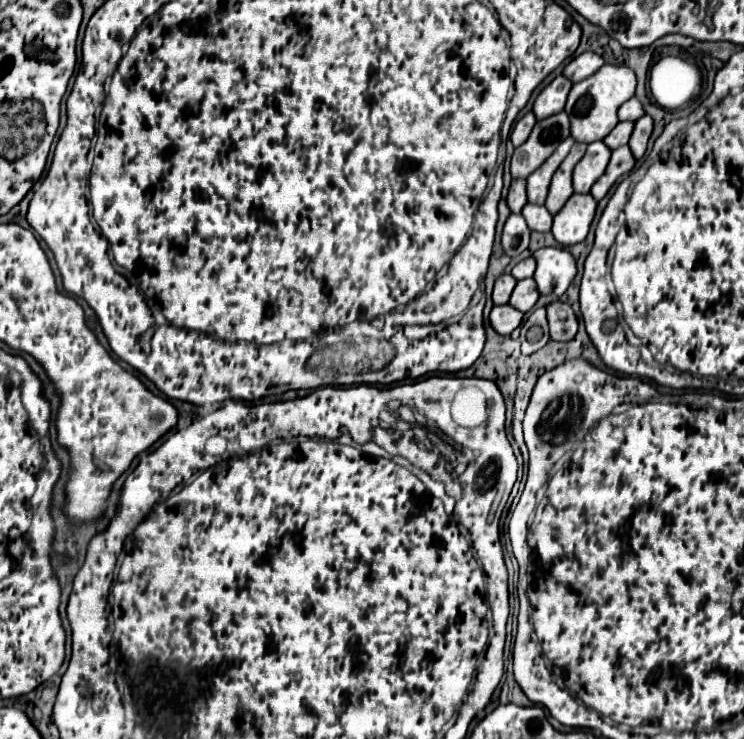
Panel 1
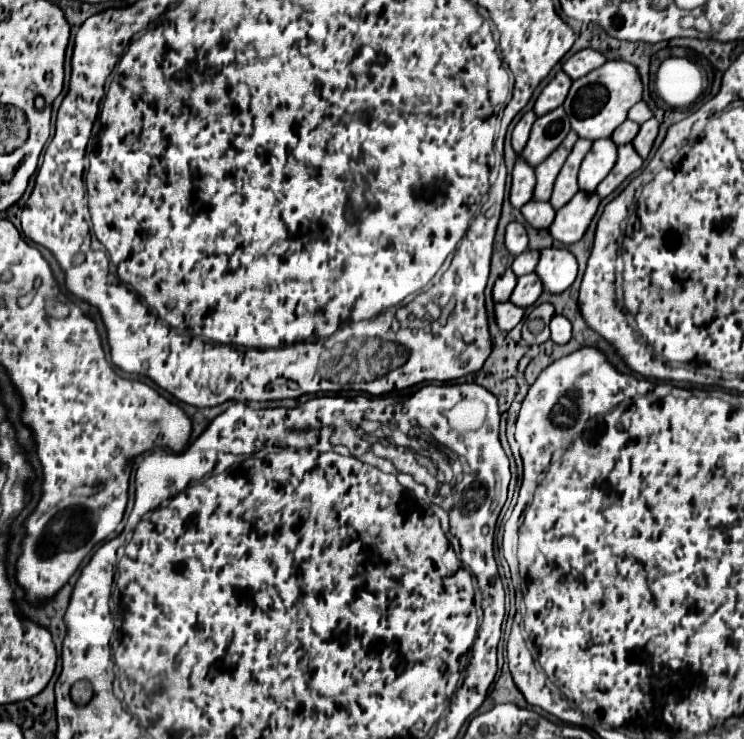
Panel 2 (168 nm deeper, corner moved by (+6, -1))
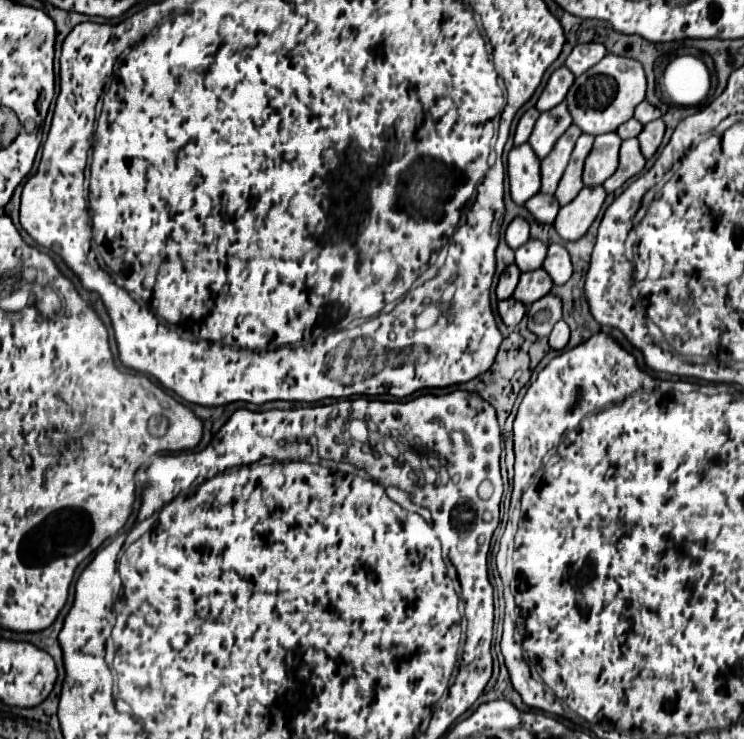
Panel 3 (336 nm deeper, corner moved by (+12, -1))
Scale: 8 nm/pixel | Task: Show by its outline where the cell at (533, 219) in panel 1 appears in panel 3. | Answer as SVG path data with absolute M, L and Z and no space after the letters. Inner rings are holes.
M536 194L536 196L532 196L524 206L542 224L552 224L554 218L556 218L556 214L558 214L558 210L560 210L560 204L556 202L556 198L548 196L548 194Z

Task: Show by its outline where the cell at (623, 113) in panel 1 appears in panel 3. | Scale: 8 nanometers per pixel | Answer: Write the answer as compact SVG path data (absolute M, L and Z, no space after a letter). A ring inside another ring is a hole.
M646 100L644 102L640 102L638 106L636 106L636 110L634 110L634 118L638 120L638 122L642 122L642 124L648 124L648 122L652 122L652 120L656 120L656 118L660 118L662 114L660 114L660 110L658 108L654 108L652 104L648 104Z

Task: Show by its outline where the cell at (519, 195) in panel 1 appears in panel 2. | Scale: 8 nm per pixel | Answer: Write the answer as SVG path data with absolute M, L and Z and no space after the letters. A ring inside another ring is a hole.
M516 158L516 166L512 170L512 190L510 190L510 202L514 208L524 206L532 200L536 186L536 174L534 166L530 166L524 158Z

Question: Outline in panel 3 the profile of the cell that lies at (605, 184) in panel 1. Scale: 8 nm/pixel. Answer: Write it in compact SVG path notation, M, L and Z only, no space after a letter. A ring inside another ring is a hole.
M632 138L632 140L624 140L622 142L622 148L620 148L620 164L618 164L618 170L602 184L606 192L614 192L618 190L626 180L630 180L632 176L640 174L642 168L644 168L646 160L638 148L638 140Z

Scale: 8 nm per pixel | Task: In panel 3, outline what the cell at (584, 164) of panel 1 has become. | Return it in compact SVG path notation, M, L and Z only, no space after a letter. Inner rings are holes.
M616 132L596 136L594 148L590 150L584 164L584 186L598 186L606 178L610 178L618 168L618 148L622 140Z

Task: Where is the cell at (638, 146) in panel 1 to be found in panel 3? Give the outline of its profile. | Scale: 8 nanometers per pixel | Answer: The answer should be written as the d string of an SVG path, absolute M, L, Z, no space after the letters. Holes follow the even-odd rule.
M652 120L638 134L638 142L640 142L640 150L642 150L644 158L650 158L658 150L662 136L664 136L664 130L666 130L666 126L662 120Z

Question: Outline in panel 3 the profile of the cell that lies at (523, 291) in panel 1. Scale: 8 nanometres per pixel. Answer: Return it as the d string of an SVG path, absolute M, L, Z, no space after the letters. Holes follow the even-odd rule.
M542 268L532 270L532 272L524 272L520 276L520 282L518 282L516 290L514 290L514 298L518 302L524 302L526 306L530 306L538 298L546 296L550 292L550 288L552 288L552 280Z

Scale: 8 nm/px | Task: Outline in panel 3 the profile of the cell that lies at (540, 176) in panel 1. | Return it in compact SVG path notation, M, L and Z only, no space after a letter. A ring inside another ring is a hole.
M570 126L562 138L556 142L556 146L552 148L552 152L542 160L542 166L540 166L540 174L542 174L542 188L540 192L544 194L554 194L556 192L556 186L564 174L564 168L570 160L570 154L574 150L574 144L580 136L580 128L578 126Z

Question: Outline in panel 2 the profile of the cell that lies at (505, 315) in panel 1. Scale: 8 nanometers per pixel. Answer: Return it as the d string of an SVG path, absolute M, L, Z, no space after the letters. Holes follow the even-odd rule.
M502 302L502 304L496 304L496 324L500 326L500 330L512 330L524 316L524 308L518 308L516 304L512 302Z

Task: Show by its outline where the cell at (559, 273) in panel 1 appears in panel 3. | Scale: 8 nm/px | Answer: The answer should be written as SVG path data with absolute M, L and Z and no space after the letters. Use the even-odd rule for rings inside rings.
M550 244L548 246L548 256L542 264L544 270L548 270L552 282L556 286L568 282L568 278L572 276L572 262L570 262L570 254L566 252L564 246L560 244Z

